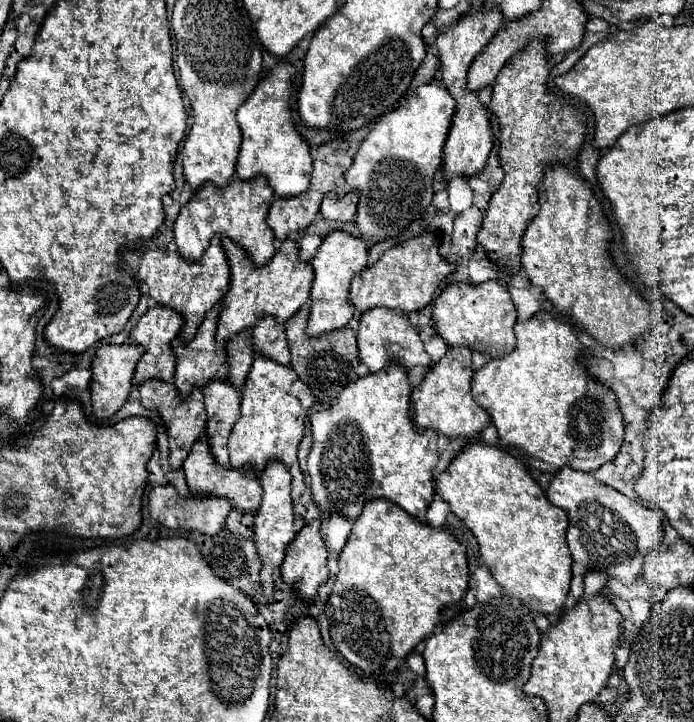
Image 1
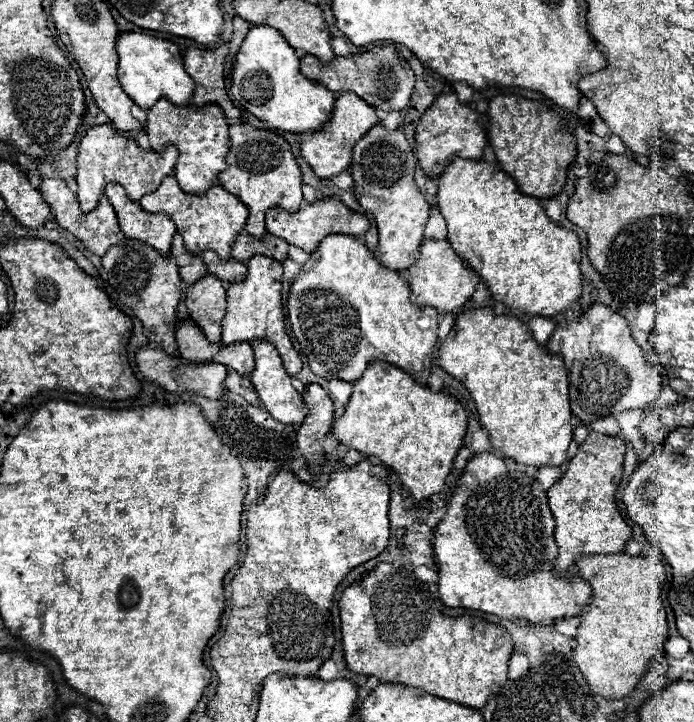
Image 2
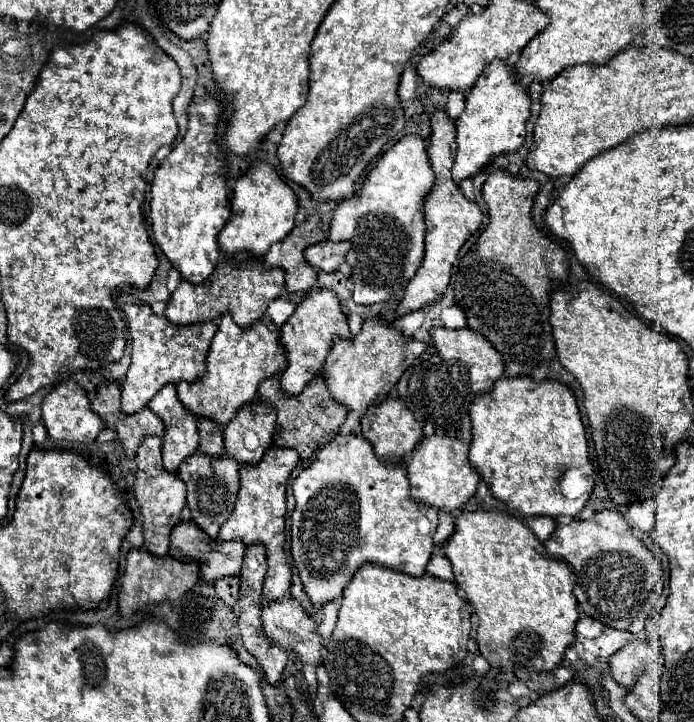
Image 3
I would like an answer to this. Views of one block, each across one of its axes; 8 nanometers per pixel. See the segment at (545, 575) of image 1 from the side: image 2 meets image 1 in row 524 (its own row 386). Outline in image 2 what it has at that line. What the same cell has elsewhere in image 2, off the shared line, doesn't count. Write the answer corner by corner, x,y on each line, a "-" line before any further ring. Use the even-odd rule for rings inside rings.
490,306
464,310
456,316
456,324
452,332
440,344
440,366
464,382
470,390
478,414
480,424
490,432
492,450
498,454
512,458
524,466
542,468
546,464
560,466
568,460
566,452
573,440
572,412
568,400
568,370
564,368
564,360
556,354
550,354
542,344
538,344
524,320
518,316
496,316

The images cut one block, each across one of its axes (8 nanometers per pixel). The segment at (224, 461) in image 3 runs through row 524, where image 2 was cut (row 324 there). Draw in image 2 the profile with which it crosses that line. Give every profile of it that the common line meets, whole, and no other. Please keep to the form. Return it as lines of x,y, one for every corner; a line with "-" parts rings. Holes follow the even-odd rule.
206,274
194,282
186,292
186,306
190,318
202,328
208,340
220,342
222,318
226,310
226,290
222,280

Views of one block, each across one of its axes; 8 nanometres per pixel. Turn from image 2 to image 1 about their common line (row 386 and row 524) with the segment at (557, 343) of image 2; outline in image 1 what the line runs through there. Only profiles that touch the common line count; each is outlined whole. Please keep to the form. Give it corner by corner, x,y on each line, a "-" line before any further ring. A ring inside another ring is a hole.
564,466
554,474
546,496
554,506
568,514
570,526
566,538
572,558
588,570
604,570
612,578
634,582
642,572
644,558
660,546
662,526
658,512
606,484
600,484
594,478
594,472
580,472

